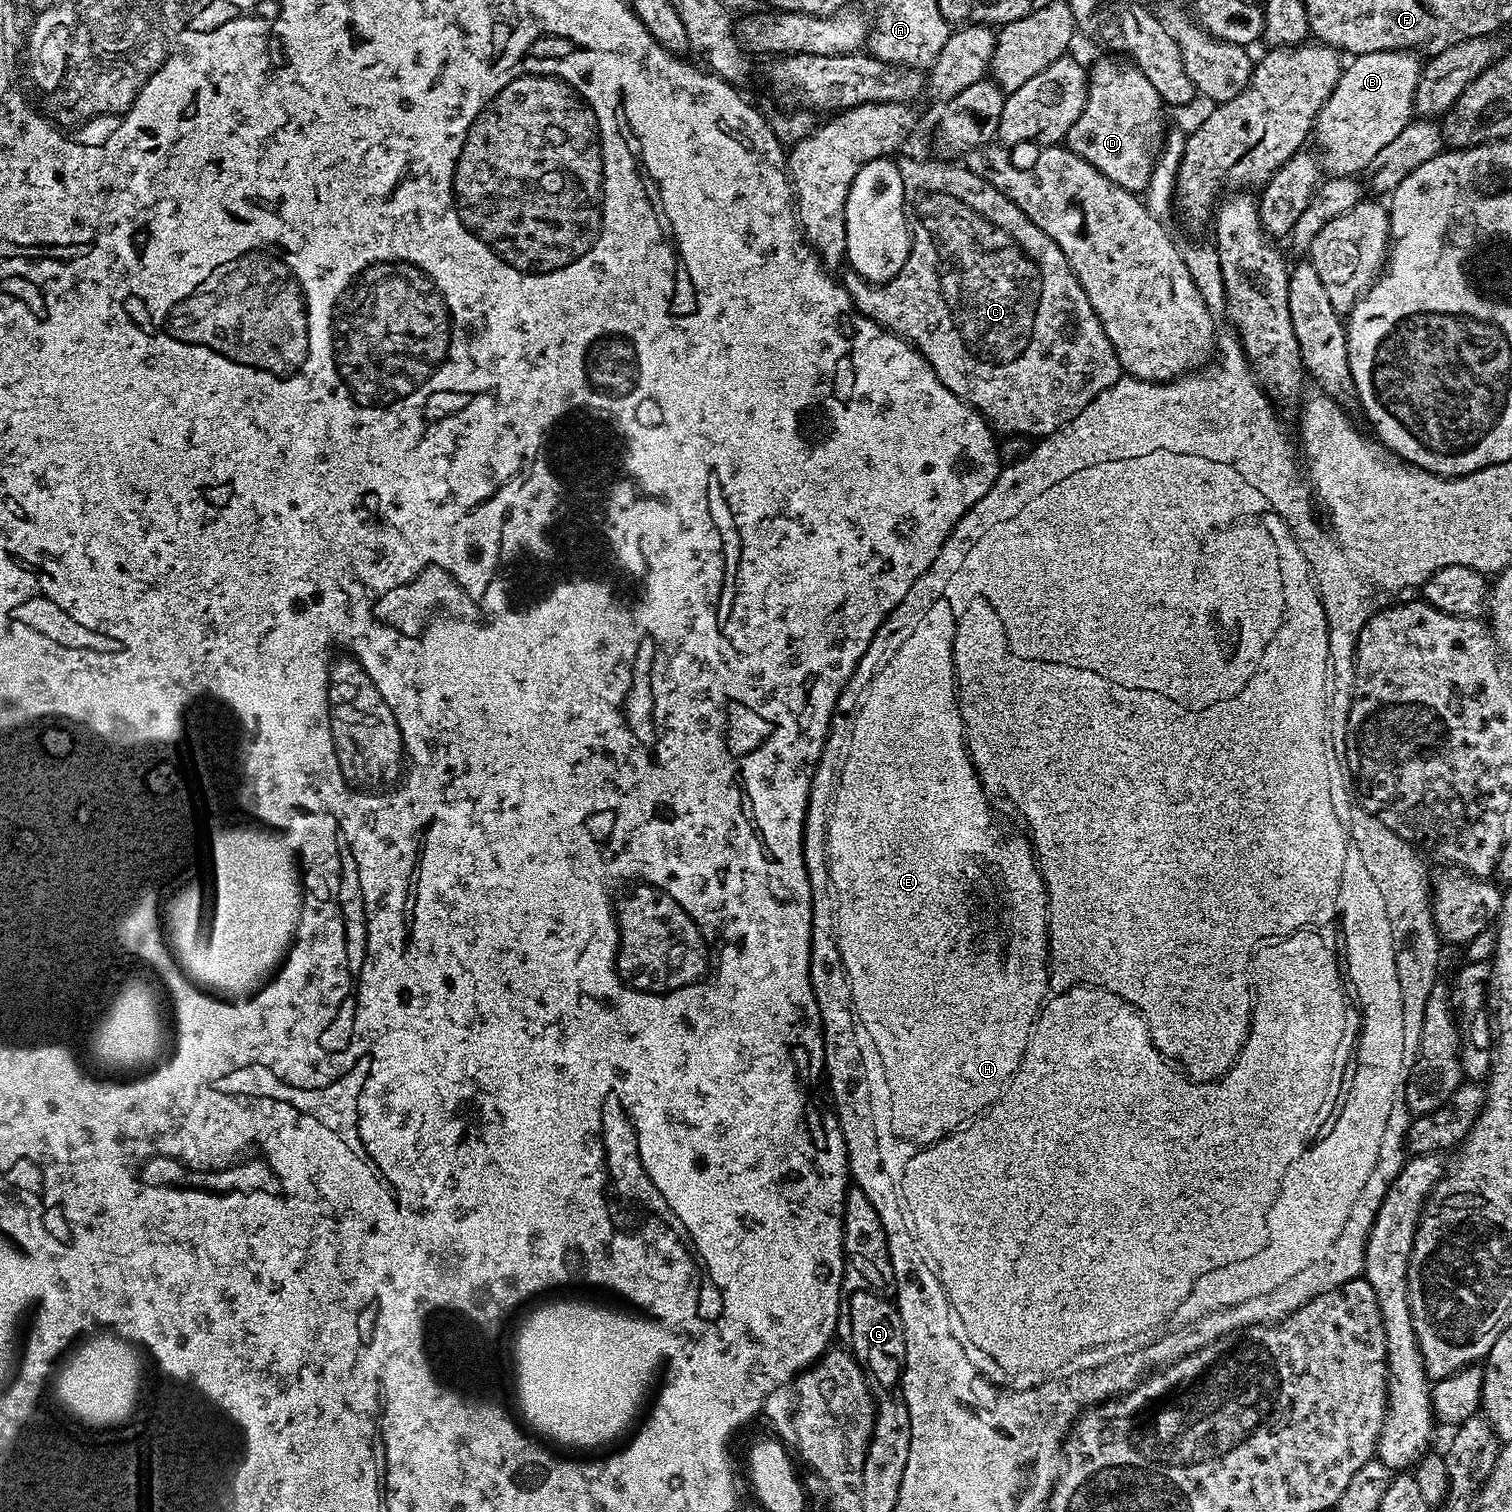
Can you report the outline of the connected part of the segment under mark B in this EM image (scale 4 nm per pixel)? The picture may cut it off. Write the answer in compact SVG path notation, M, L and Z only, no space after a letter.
M1411 51L1402 52L1375 52L1374 54L1362 54L1352 56L1347 61L1346 67L1341 71L1340 78L1330 98L1322 106L1322 110L1316 116L1314 140L1320 143L1324 151L1322 156L1322 168L1329 177L1356 176L1363 173L1370 166L1374 156L1380 150L1385 149L1394 138L1401 134L1404 127L1414 120L1414 94L1418 86L1418 78L1422 69L1421 61L1415 60Z

